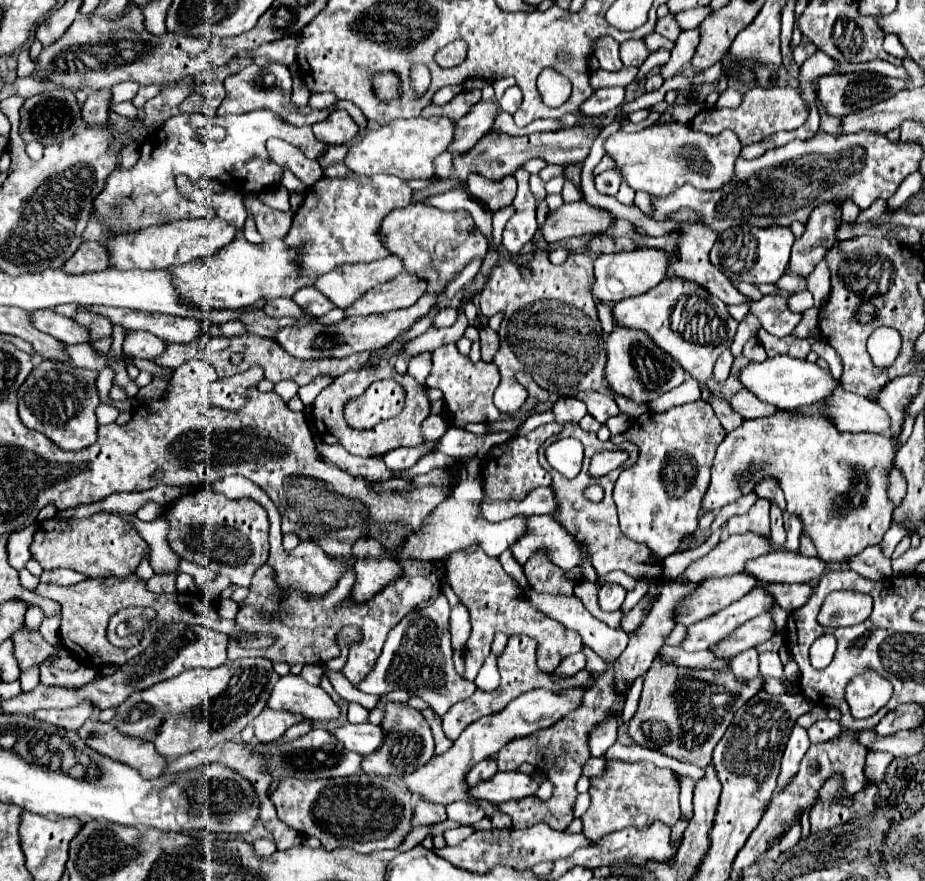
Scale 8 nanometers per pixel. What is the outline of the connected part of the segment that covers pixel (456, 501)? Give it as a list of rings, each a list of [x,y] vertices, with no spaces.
[[[471,457],[471,461],[465,465],[469,471],[469,479],[465,483],[457,483],[451,497],[445,499],[427,519],[427,523],[421,527],[419,533],[411,533],[405,541],[401,553],[403,557],[417,557],[427,561],[441,561],[447,555],[451,555],[457,549],[463,549],[471,543],[479,543],[481,549],[491,555],[499,557],[505,549],[509,549],[525,531],[525,517],[511,517],[507,521],[489,523],[479,515],[479,501],[481,501],[481,487],[477,483],[477,477],[473,477],[473,469],[479,469],[479,459]]]

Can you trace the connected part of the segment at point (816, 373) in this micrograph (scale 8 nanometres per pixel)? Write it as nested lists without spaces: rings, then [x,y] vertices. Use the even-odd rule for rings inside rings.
[[[777,355],[763,363],[749,363],[747,367],[741,369],[739,379],[759,399],[775,405],[777,409],[797,409],[801,405],[821,401],[841,385],[829,369],[823,369],[817,363],[809,363],[805,359],[795,359],[785,355]]]

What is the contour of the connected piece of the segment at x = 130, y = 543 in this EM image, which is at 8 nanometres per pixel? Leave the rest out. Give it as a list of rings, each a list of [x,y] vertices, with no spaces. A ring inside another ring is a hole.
[[[97,513],[89,519],[57,521],[49,519],[37,529],[31,543],[31,557],[41,563],[45,571],[65,567],[85,577],[125,577],[135,573],[143,553],[147,553],[143,537],[121,517],[111,513]]]

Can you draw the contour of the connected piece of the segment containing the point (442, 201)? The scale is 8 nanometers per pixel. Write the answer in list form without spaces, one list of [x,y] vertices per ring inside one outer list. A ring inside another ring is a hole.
[[[449,189],[447,193],[439,193],[439,195],[429,197],[427,203],[433,207],[439,207],[443,211],[467,211],[465,207],[463,208],[463,197],[469,197],[469,193],[465,193],[463,189]]]

